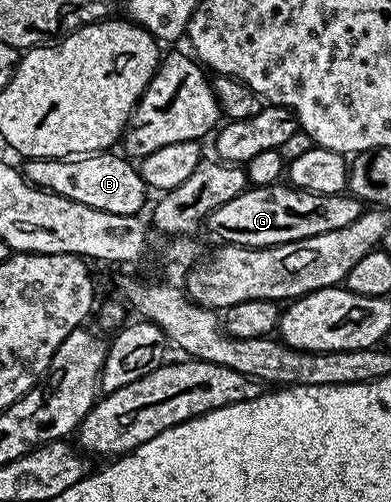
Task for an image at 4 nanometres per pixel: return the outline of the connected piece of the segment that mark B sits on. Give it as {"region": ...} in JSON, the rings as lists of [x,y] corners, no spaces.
{"region":[[[99,152],[77,160],[51,160],[36,158],[25,163],[24,177],[51,194],[61,194],[63,198],[96,208],[100,212],[113,214],[141,215],[146,202],[148,187],[139,174],[139,167],[131,164],[125,157],[117,158],[114,152]]]}

